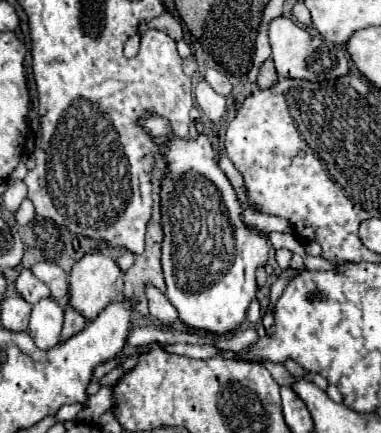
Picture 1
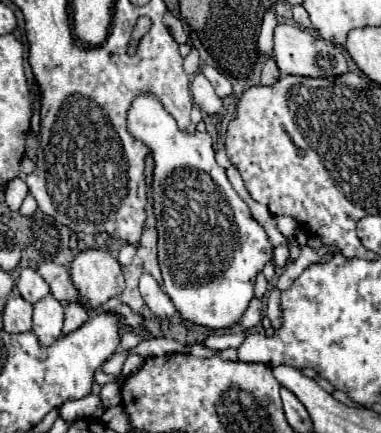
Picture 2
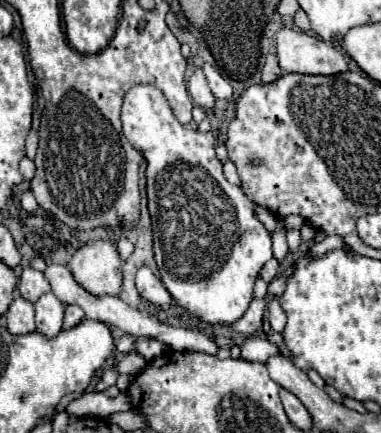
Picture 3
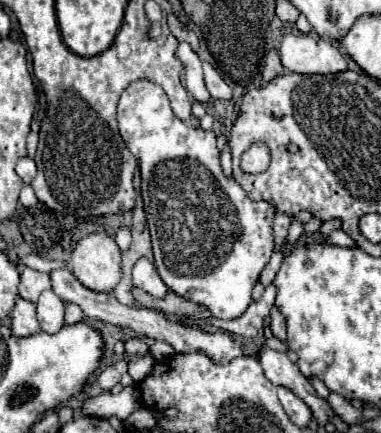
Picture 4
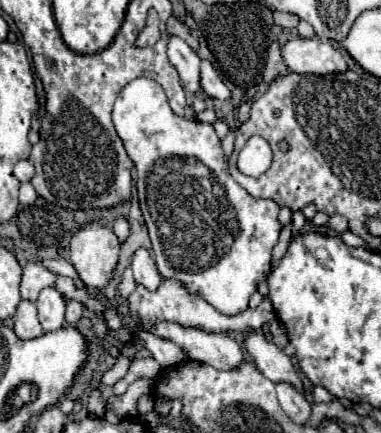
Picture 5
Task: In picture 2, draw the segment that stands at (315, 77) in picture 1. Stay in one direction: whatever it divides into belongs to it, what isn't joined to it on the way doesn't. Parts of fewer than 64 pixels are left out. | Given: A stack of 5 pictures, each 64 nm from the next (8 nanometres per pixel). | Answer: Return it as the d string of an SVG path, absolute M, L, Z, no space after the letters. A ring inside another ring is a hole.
M276 24L274 28L274 60L278 64L280 74L326 78L326 76L340 76L348 72L346 56L340 46L328 44L326 40L312 36L308 30L302 30L290 24Z

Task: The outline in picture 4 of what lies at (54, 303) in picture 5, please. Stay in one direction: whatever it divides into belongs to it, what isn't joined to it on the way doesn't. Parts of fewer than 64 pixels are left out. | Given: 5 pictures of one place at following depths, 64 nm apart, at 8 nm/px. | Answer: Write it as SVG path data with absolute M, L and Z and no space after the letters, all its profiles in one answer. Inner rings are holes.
M52 290L40 294L40 300L36 302L36 314L40 328L46 334L56 334L64 326L64 302Z

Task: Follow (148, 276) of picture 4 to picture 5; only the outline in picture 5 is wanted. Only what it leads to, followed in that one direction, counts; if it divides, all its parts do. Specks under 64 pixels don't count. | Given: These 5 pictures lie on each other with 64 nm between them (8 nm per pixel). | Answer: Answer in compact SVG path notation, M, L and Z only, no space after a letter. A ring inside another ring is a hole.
M138 250L132 258L132 272L136 284L148 288L148 290L158 290L162 284L162 276L158 274L158 268L154 264L154 258L148 250Z

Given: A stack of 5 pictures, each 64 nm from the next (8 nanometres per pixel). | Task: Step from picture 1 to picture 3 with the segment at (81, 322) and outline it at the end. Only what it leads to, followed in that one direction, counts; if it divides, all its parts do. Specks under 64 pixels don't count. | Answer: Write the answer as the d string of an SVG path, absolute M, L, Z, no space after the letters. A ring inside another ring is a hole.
M66 306L66 316L64 316L64 330L74 328L84 320L84 312L80 306Z

